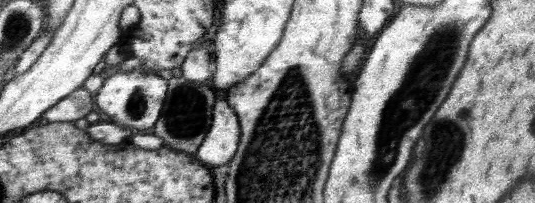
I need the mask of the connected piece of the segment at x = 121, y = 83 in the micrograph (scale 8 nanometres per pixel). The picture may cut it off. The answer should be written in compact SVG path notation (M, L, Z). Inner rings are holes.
M130 71L109 76L103 86L95 93L95 99L99 99L97 111L105 115L106 120L115 121L123 127L133 129L133 133L141 134L150 131L163 109L163 102L167 97L168 83L163 77L151 73L139 73Z

